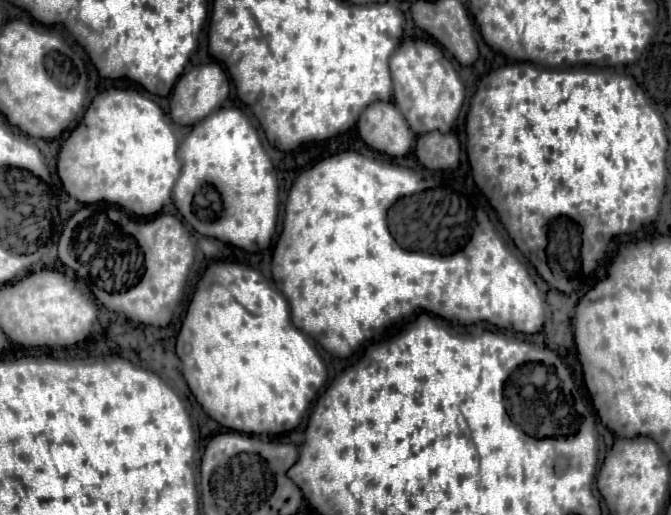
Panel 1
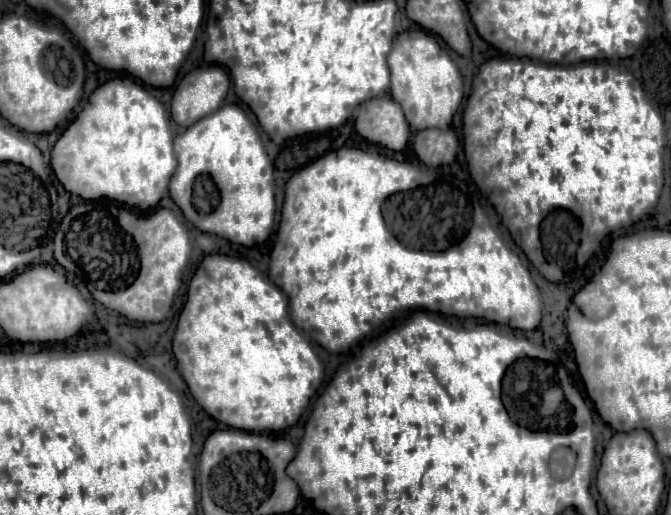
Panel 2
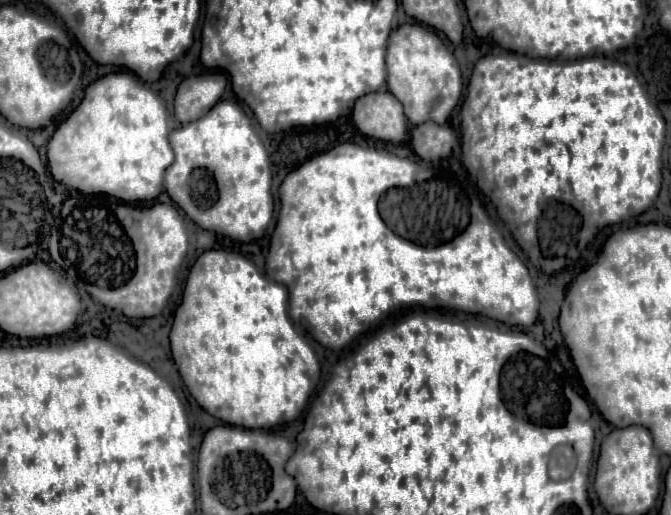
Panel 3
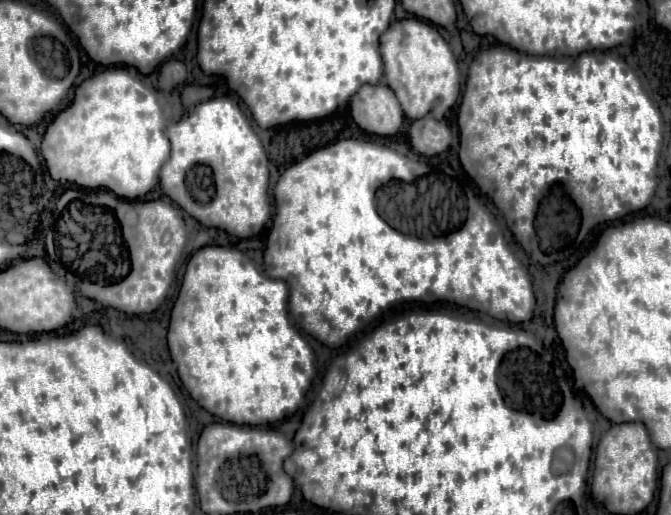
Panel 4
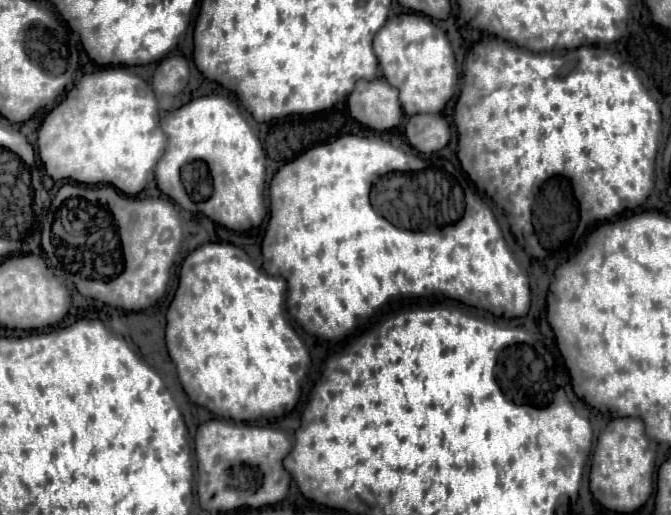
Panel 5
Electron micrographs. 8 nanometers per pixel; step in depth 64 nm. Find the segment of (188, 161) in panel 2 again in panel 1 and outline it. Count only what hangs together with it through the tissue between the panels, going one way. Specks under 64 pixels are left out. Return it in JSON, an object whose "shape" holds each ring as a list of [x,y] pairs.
{"shape":[[[220,108],[200,120],[178,146],[182,160],[172,200],[182,218],[200,234],[248,252],[270,246],[278,216],[278,180],[258,130],[238,108]]]}

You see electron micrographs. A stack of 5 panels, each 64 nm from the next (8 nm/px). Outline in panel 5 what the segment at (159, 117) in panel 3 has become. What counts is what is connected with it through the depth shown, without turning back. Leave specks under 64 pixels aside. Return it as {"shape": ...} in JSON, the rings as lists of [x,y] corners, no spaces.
{"shape":[[[106,68],[106,70],[100,70],[100,72],[84,74],[74,84],[74,88],[66,94],[66,98],[44,116],[44,120],[42,120],[40,128],[38,128],[38,154],[40,154],[40,160],[42,160],[48,176],[52,176],[54,180],[70,178],[70,180],[76,180],[76,182],[82,182],[82,184],[112,184],[114,188],[118,188],[124,194],[138,194],[140,190],[146,188],[146,184],[152,180],[156,160],[160,158],[160,152],[164,152],[164,144],[166,144],[166,136],[164,136],[164,132],[160,128],[160,110],[158,110],[156,96],[154,96],[150,84],[144,82],[136,74],[128,74],[124,68]]]}

